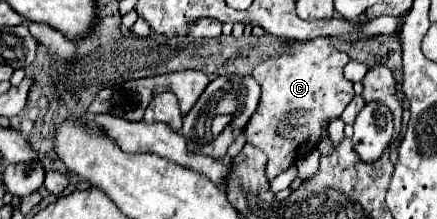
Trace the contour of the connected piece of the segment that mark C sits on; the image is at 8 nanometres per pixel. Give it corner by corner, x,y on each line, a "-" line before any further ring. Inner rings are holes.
319,37
307,43
295,43
291,53
271,57
251,71
251,77
261,85
263,95
245,135
247,143
259,147
267,155
269,181
285,171
295,157
320,142
323,117
337,119
353,99
353,83
343,77
343,67
347,63
347,53
337,51
327,37

